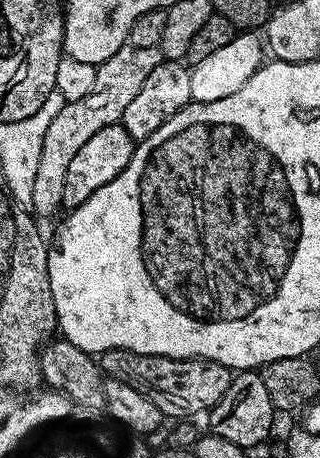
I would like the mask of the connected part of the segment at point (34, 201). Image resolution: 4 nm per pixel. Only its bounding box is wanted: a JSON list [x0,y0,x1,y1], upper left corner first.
[31,44,162,219]

